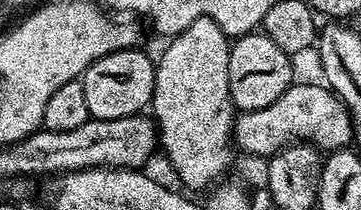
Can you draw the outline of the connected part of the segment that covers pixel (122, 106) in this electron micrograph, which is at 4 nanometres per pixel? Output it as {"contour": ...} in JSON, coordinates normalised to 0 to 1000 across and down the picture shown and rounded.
{"contour":[[[393,229],[324,238],[266,286],[222,376],[233,400],[233,462],[249,552],[277,571],[332,571],[393,543],[402,505],[407,519],[427,481],[429,310],[429,281],[413,276]]]}

